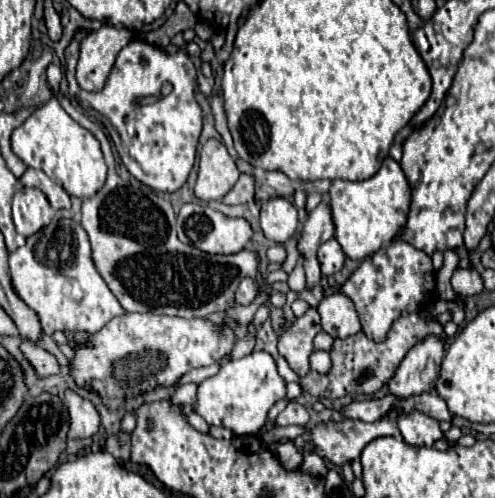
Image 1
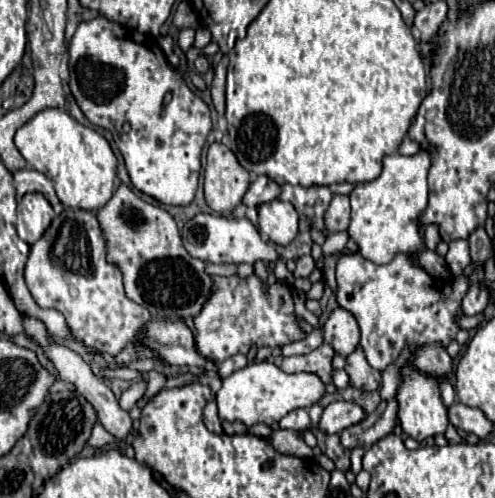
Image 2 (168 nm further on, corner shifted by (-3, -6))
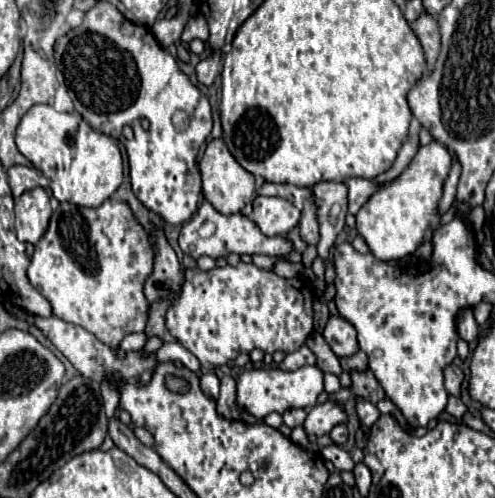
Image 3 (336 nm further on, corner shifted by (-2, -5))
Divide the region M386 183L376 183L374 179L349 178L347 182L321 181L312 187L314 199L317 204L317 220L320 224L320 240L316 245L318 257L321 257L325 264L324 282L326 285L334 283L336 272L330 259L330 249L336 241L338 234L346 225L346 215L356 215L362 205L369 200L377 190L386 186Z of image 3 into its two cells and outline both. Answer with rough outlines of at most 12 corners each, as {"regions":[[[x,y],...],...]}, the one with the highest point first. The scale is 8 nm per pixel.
{"regions":[[[349,178],[348,214],[362,205],[386,183],[374,179]],[[321,181],[312,187],[317,204],[318,257],[324,282],[336,272],[330,249],[346,225],[346,182]]]}

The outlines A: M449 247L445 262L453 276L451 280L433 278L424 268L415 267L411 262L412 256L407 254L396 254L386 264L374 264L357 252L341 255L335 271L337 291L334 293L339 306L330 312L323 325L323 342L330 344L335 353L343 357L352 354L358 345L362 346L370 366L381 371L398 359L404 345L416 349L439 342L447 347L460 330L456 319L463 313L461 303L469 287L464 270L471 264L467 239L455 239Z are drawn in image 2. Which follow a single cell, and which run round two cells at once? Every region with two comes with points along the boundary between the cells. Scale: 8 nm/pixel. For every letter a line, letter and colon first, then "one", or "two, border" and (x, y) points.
A: two, border (339, 305), (347, 309), (355, 319), (360, 333), (359, 344)

